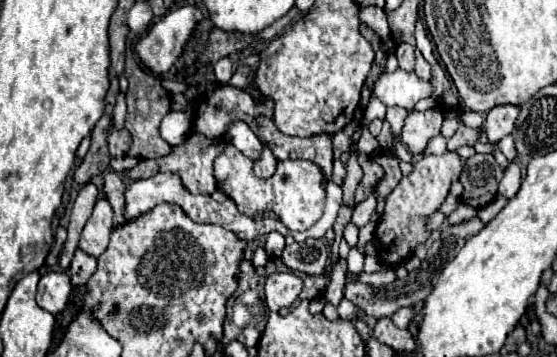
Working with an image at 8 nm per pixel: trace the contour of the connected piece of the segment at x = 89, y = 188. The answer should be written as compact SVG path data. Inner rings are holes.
M88 182L82 186L82 190L78 192L78 198L72 206L72 214L70 214L70 226L68 226L68 238L64 242L64 250L60 254L60 268L66 270L70 266L70 260L74 256L74 250L78 248L78 238L80 238L80 232L86 224L86 220L90 218L92 214L92 208L98 200L98 188L96 184Z

